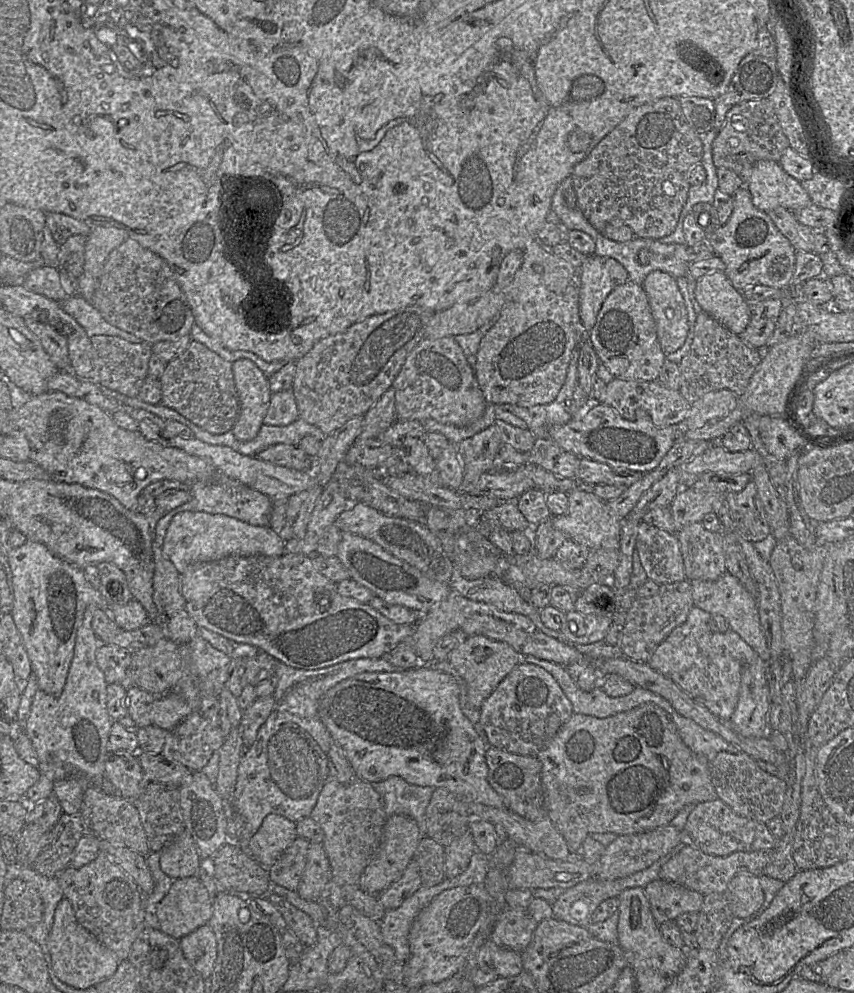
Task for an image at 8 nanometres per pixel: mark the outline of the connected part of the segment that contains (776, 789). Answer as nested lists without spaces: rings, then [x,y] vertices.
[[[719,752],[710,761],[710,777],[718,799],[737,815],[762,823],[780,815],[786,796],[786,781],[762,770],[748,754]]]

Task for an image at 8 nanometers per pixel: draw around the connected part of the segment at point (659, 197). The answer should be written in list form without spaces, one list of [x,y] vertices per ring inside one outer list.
[[[663,97],[633,109],[588,154],[571,173],[578,208],[589,223],[602,234],[605,226],[627,225],[640,238],[660,239],[671,234],[686,203],[690,184],[689,169],[701,162],[703,144],[700,135],[687,122],[680,102]]]

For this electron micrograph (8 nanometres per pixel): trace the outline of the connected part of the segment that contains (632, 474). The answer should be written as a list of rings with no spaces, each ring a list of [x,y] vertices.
[[[581,458],[577,480],[583,485],[594,486],[597,484],[631,486],[642,478],[644,473],[619,469],[608,464]]]

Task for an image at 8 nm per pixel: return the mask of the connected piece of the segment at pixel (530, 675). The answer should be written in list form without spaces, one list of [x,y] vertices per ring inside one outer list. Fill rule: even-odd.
[[[520,661],[480,707],[487,746],[537,756],[573,715],[572,705],[555,678],[540,666]]]

